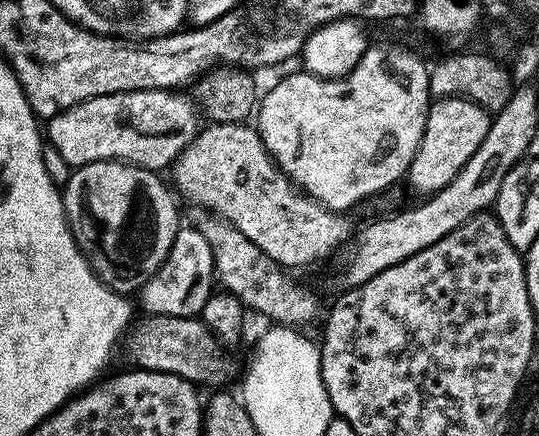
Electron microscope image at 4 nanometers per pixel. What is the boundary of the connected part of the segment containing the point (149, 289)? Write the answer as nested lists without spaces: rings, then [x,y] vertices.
[[[184,225],[173,240],[173,248],[169,256],[157,268],[157,272],[138,291],[139,302],[148,315],[181,316],[193,318],[199,316],[205,308],[206,301],[213,293],[213,283],[216,281],[215,261],[209,248],[209,240],[201,236],[194,225]]]

